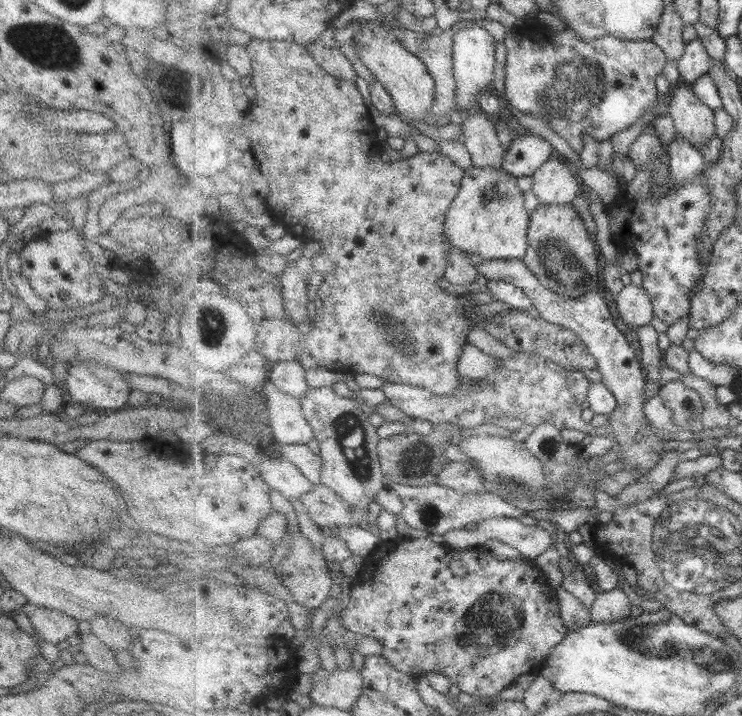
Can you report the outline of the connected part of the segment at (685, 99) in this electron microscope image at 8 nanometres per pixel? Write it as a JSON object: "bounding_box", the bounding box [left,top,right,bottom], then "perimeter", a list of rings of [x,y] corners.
{"bounding_box":[668,83,716,148],"perimeter":[[[684,83],[672,92],[668,114],[673,117],[678,134],[696,147],[701,148],[716,135],[714,111],[703,104],[697,93]]]}

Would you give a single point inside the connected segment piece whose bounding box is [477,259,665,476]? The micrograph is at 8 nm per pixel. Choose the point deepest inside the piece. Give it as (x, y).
(589, 316)

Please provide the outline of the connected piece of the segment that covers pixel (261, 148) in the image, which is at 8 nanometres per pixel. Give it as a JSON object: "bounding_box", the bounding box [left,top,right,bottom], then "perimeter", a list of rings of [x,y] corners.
{"bounding_box":[235,38,491,396],"perimeter":[[[252,38],[247,44],[248,54],[252,59],[253,74],[243,78],[243,86],[235,87],[235,98],[241,96],[241,108],[245,110],[245,106],[249,102],[257,102],[257,88],[259,92],[263,92],[261,100],[257,102],[257,108],[251,108],[251,114],[257,114],[255,120],[257,124],[247,126],[249,134],[251,134],[251,142],[253,142],[253,152],[255,158],[261,166],[261,173],[269,188],[266,196],[263,196],[266,207],[266,219],[278,221],[283,224],[286,230],[296,238],[302,241],[315,241],[319,244],[320,254],[332,261],[334,264],[333,270],[328,270],[323,274],[323,280],[316,292],[316,303],[318,308],[323,308],[323,315],[319,316],[317,328],[313,330],[313,334],[301,334],[297,325],[293,325],[290,320],[282,320],[277,318],[262,318],[257,320],[257,338],[255,339],[254,350],[261,354],[270,364],[280,361],[298,360],[302,354],[312,356],[319,366],[340,372],[341,374],[349,375],[355,373],[368,374],[382,378],[383,381],[392,383],[403,383],[430,390],[437,396],[445,396],[452,394],[460,387],[462,375],[458,371],[461,355],[464,353],[464,346],[468,344],[467,333],[471,328],[479,325],[483,328],[483,323],[489,321],[491,317],[483,317],[478,319],[477,323],[471,321],[470,311],[475,304],[468,303],[464,299],[465,295],[452,295],[447,292],[447,288],[443,288],[443,284],[439,284],[443,278],[447,276],[447,265],[450,263],[451,244],[446,237],[446,222],[450,211],[450,206],[453,204],[455,197],[462,190],[462,180],[466,174],[464,168],[461,168],[450,156],[435,152],[418,152],[412,157],[400,158],[393,163],[387,163],[389,173],[384,173],[384,176],[377,176],[373,172],[373,162],[371,150],[373,144],[376,143],[376,131],[378,126],[371,122],[367,104],[363,100],[363,96],[359,94],[354,82],[338,79],[331,74],[327,74],[325,68],[311,56],[306,46],[293,41],[280,40],[261,40]]]}

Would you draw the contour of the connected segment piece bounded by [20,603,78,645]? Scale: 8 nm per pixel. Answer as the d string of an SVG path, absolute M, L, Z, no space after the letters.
M25 603L21 608L29 618L35 634L47 643L71 639L77 636L77 622L64 612Z

